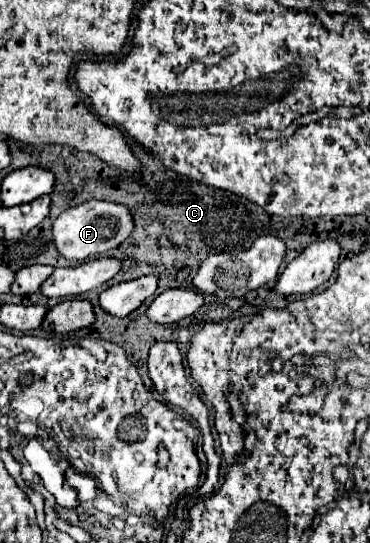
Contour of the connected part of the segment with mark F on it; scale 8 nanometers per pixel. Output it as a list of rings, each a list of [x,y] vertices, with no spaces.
[[[89,200],[61,212],[53,222],[51,234],[55,248],[63,258],[73,262],[85,262],[87,258],[115,250],[131,234],[131,230],[133,230],[133,218],[127,206],[103,200]]]

